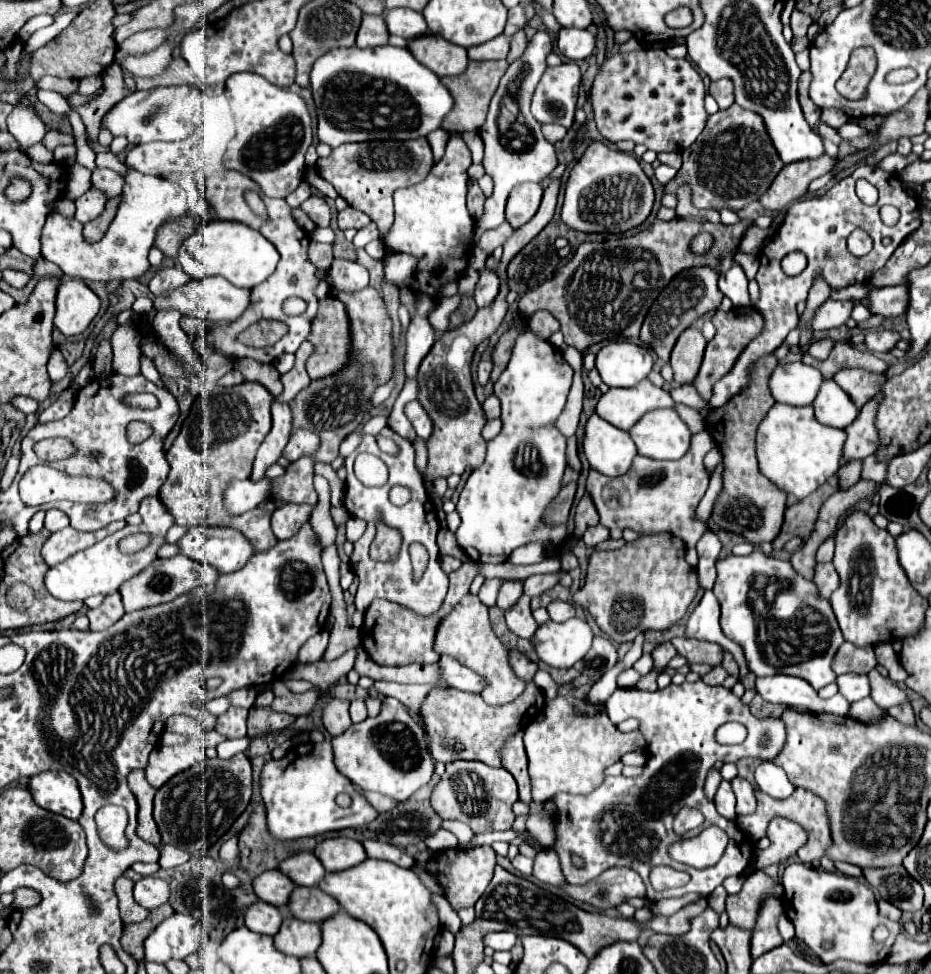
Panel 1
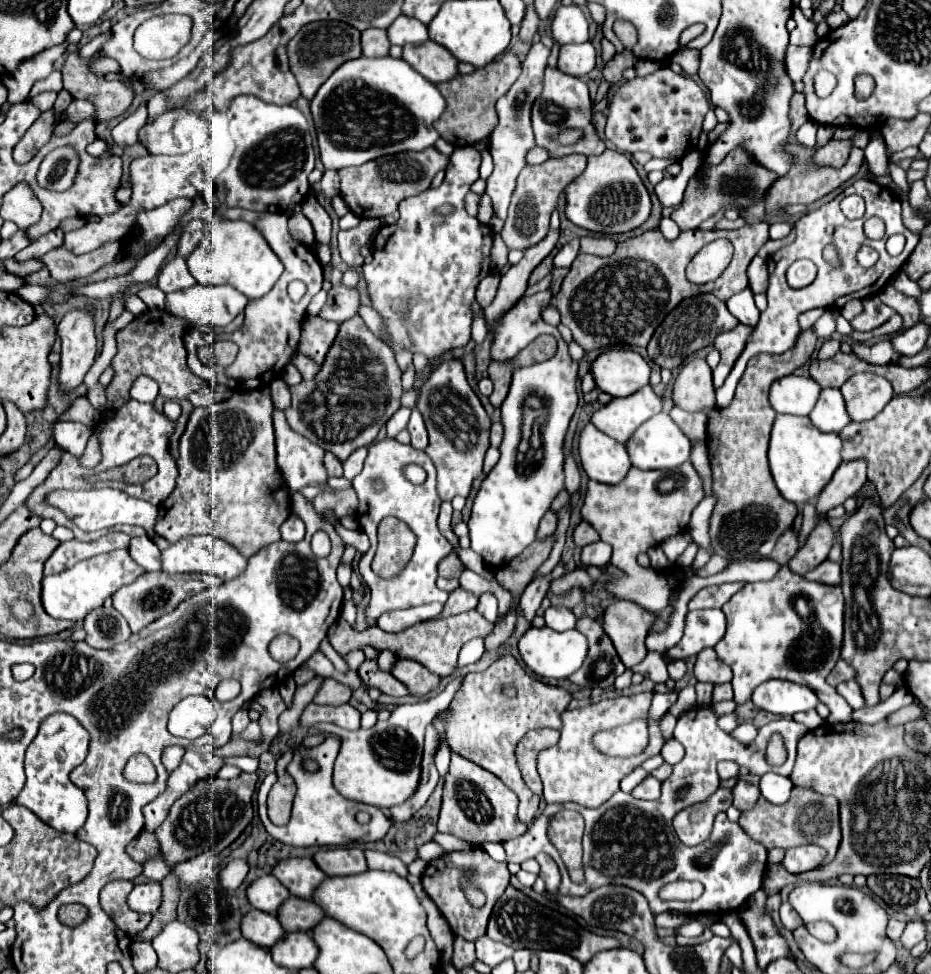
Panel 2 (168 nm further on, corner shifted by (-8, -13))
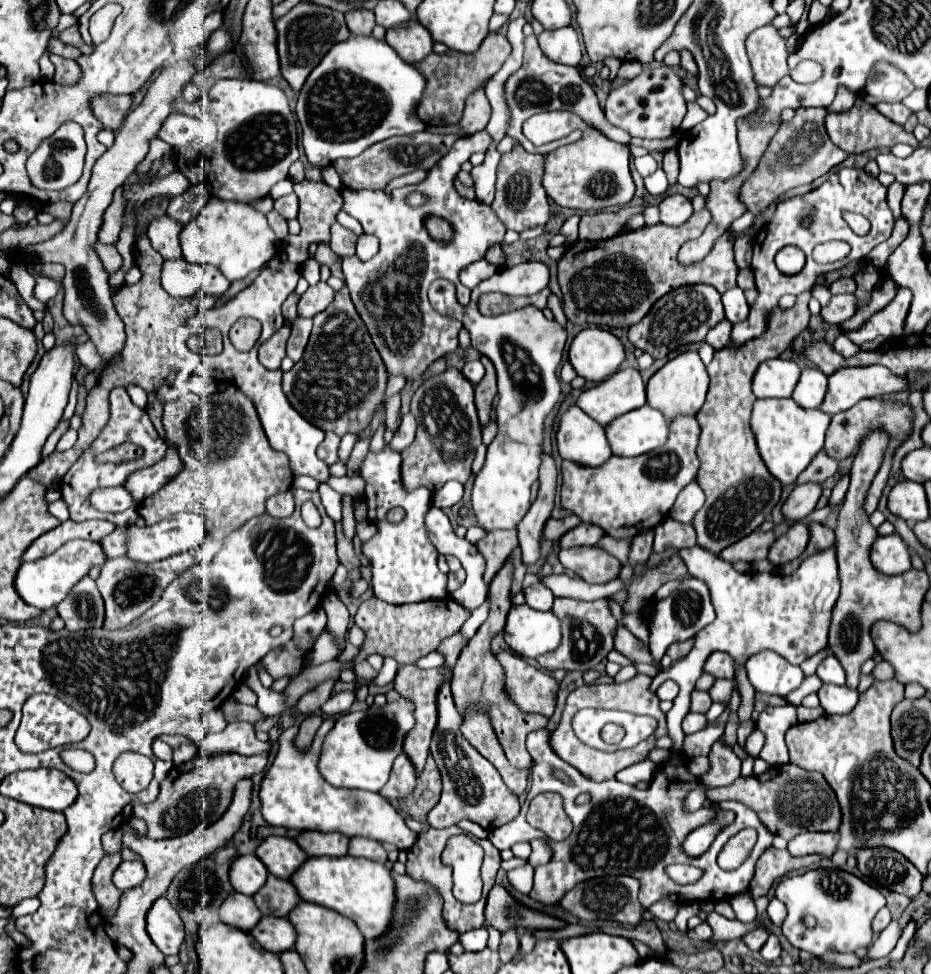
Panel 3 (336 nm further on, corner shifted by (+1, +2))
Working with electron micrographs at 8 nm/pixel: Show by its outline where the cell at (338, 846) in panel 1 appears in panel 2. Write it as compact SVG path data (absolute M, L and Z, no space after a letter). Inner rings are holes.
M361 848L319 850L313 856L313 860L315 860L315 864L319 864L319 868L327 876L351 876L351 874L361 874L367 870Z

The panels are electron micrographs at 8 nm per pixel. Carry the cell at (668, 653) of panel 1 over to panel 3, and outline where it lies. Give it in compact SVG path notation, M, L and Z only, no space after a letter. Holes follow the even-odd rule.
M690 639L690 641L680 641L680 643L670 645L666 653L672 657L672 661L678 661L678 659L686 657L686 655L690 653L690 649L692 649L692 639Z

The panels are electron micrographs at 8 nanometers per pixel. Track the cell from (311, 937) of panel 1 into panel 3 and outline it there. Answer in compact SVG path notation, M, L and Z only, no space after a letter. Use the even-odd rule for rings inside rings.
M262 917L262 921L256 925L254 931L250 931L250 935L264 947L270 949L274 953L284 953L290 951L296 943L296 929L290 923L290 919L286 917Z

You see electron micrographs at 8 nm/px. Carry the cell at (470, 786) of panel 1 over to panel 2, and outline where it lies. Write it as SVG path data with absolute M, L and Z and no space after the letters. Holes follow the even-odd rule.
M453 752L449 772L445 776L443 806L437 830L473 844L481 844L485 840L507 842L525 834L527 830L527 826L517 818L517 804L519 800L515 792L511 792L495 774L487 772L485 768L479 768L477 764L471 764L469 760L463 760L463 756L455 756Z

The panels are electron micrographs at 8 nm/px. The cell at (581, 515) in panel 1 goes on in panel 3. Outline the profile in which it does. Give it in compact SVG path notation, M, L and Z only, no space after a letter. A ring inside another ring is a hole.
M568 515L564 519L550 519L546 523L546 529L544 529L544 539L550 539L550 541L556 541L560 539L564 533L568 533L570 529L574 529L578 523L582 523L576 515Z

